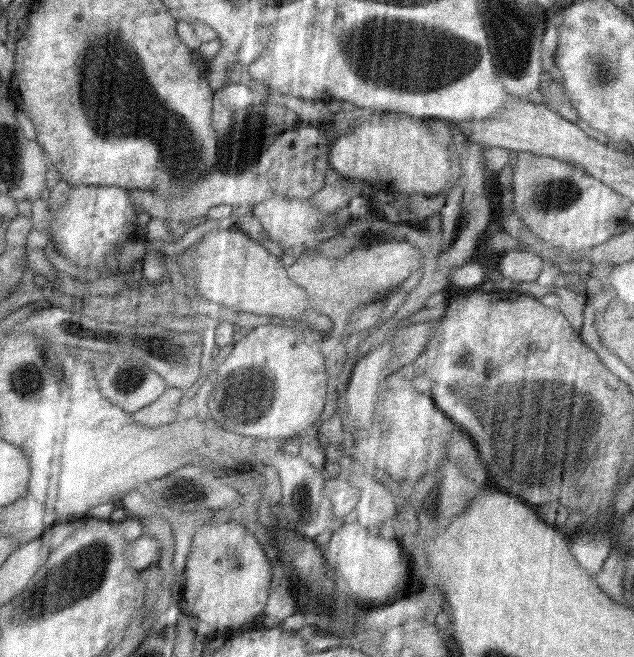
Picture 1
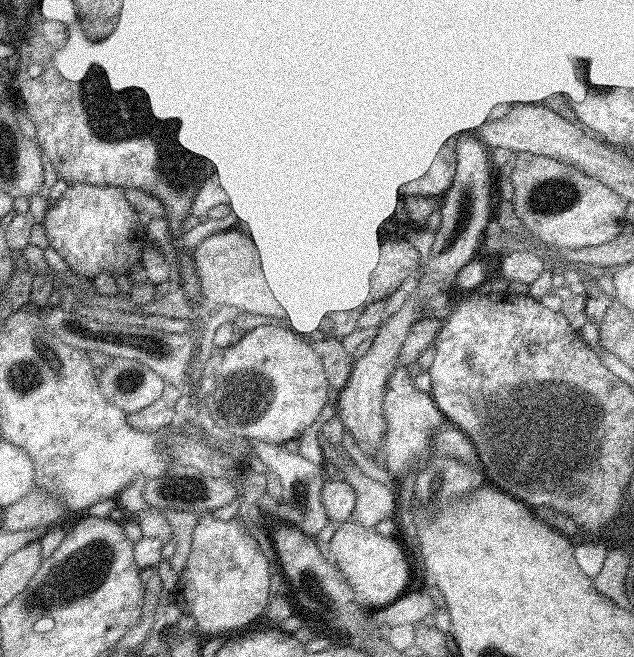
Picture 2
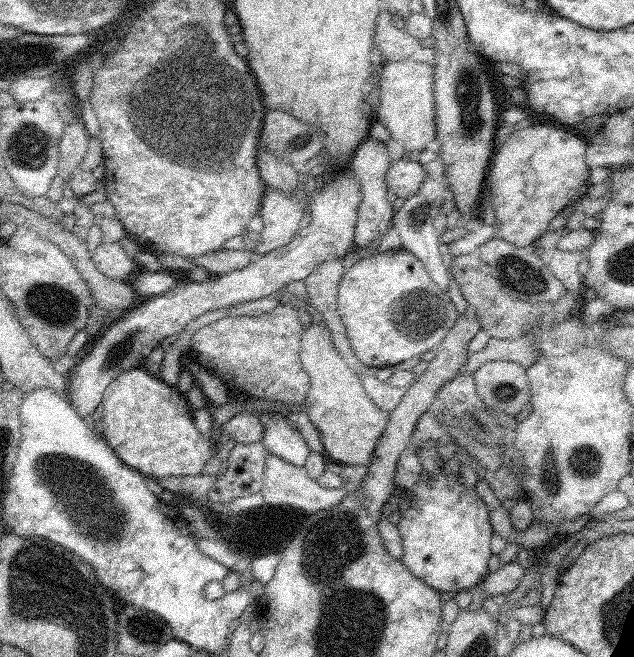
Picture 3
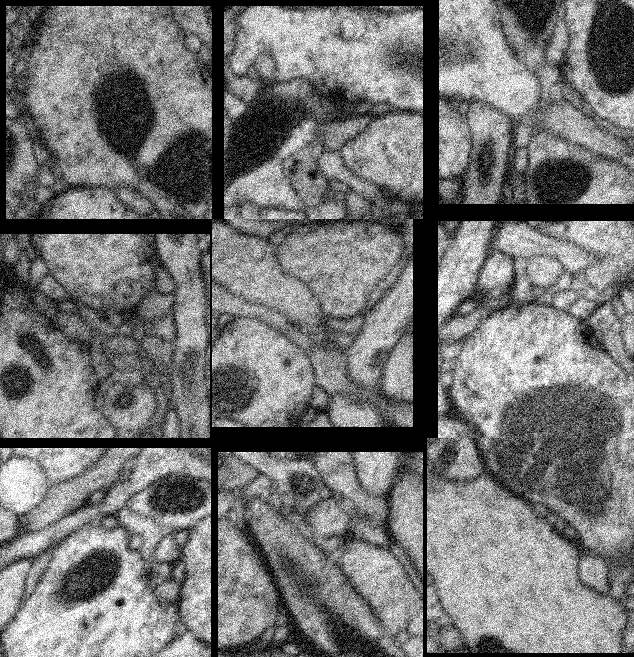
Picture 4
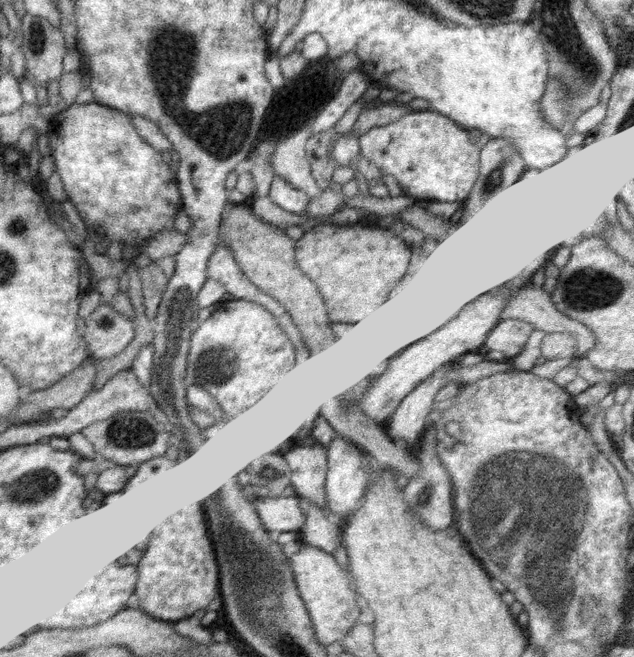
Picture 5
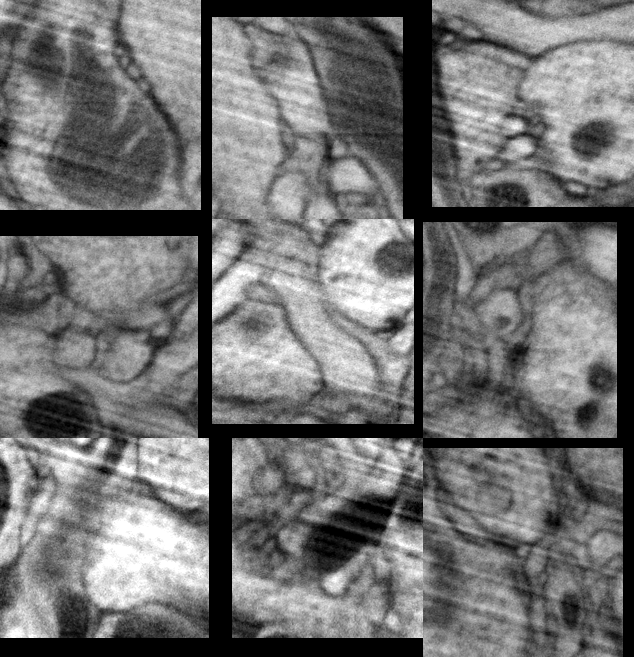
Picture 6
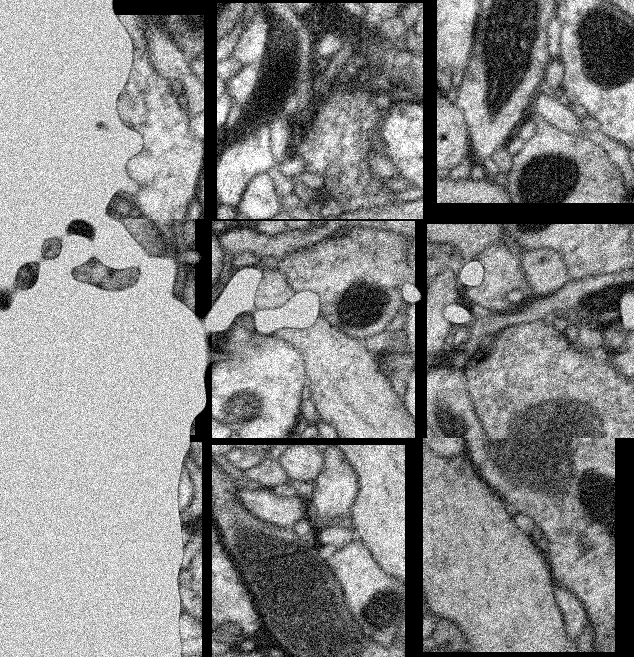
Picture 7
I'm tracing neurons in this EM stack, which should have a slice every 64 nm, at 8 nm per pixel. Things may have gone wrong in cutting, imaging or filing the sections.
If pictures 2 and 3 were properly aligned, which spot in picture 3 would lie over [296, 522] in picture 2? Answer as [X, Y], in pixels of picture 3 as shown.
[445, 182]

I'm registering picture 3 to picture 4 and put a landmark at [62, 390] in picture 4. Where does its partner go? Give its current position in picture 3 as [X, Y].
[552, 434]

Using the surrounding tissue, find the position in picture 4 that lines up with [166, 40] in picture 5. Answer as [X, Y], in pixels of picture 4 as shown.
[115, 100]

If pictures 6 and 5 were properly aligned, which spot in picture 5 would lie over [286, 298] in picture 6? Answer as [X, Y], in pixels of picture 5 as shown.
[327, 328]

